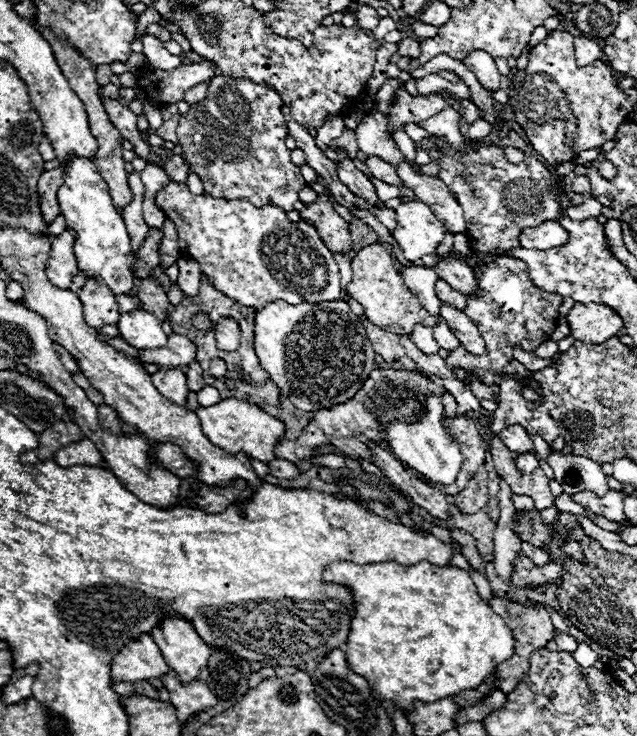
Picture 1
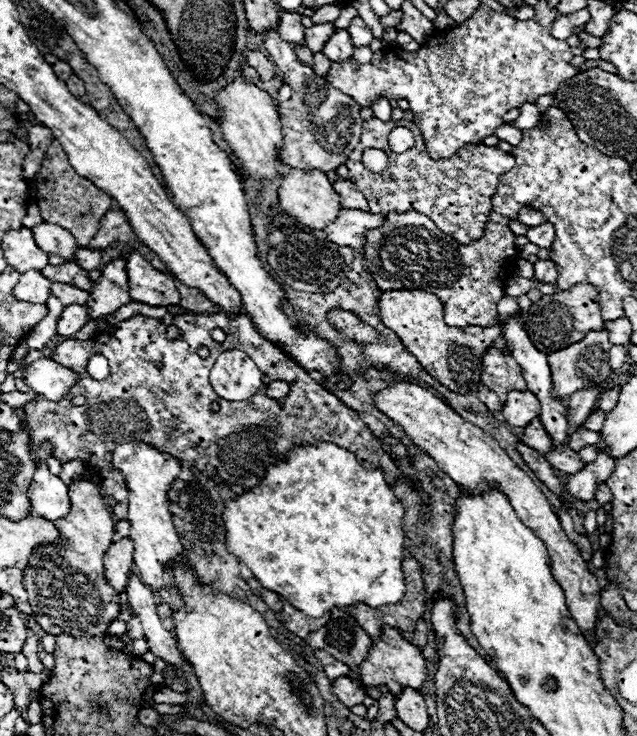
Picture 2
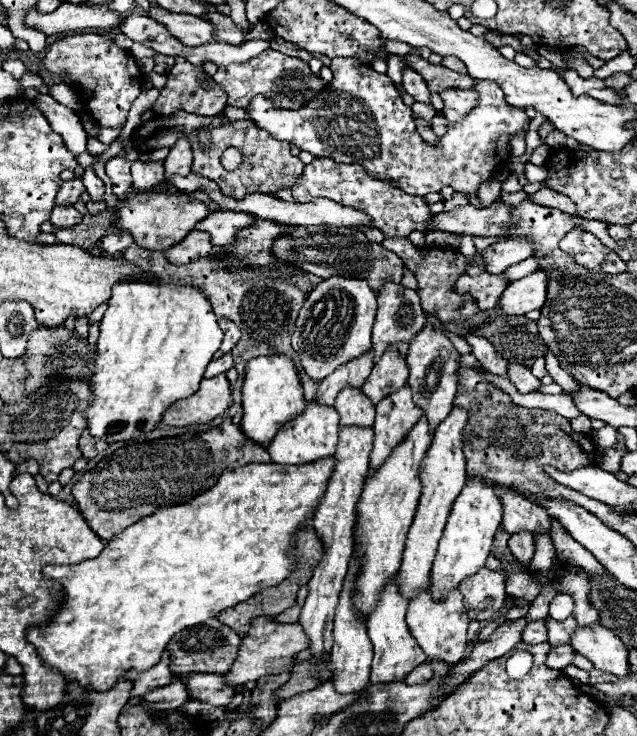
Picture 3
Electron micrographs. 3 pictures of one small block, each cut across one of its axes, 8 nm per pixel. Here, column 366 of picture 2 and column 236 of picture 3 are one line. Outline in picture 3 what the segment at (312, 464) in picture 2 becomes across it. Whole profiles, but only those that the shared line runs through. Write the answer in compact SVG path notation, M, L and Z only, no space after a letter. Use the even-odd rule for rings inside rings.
M324 458L310 464L246 464L232 472L224 472L220 480L204 494L188 504L160 508L152 516L138 520L116 534L94 560L84 560L74 566L44 566L46 578L52 578L64 588L64 604L56 616L40 626L28 628L28 640L34 644L40 660L48 668L56 668L68 682L74 680L82 688L110 690L126 670L152 668L170 638L182 628L214 618L218 612L234 608L256 592L280 584L290 570L290 544L302 522L310 520L328 486L336 458Z

